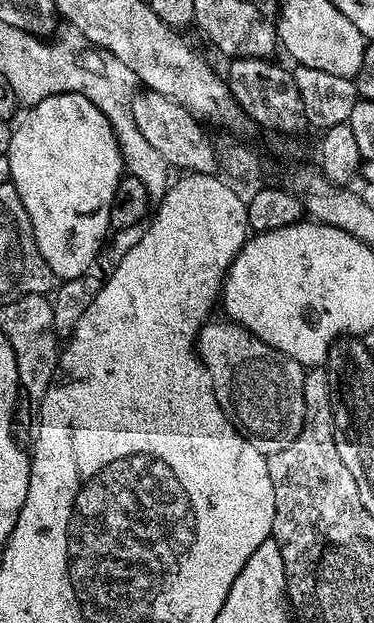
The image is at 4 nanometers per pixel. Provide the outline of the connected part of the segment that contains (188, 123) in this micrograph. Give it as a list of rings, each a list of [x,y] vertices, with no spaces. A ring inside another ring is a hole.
[[[146,88],[140,89],[132,100],[133,120],[137,120],[137,128],[145,135],[145,140],[161,152],[168,167],[179,169],[179,172],[193,174],[215,174],[220,169],[221,158],[209,143],[203,139],[199,131],[200,121],[194,118],[181,104],[173,104],[165,96]]]

